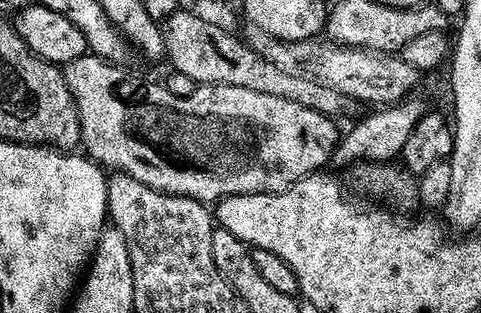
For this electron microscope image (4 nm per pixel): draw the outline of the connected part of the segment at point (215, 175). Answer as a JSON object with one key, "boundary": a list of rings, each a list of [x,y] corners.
{"boundary":[[[89,54],[63,69],[80,115],[83,151],[105,169],[116,168],[112,170],[160,192],[187,196],[212,206],[225,196],[285,192],[298,181],[329,167],[338,145],[337,121],[331,116],[286,98],[224,84],[200,86],[189,96],[175,96],[160,84],[143,84],[118,65]]]}

